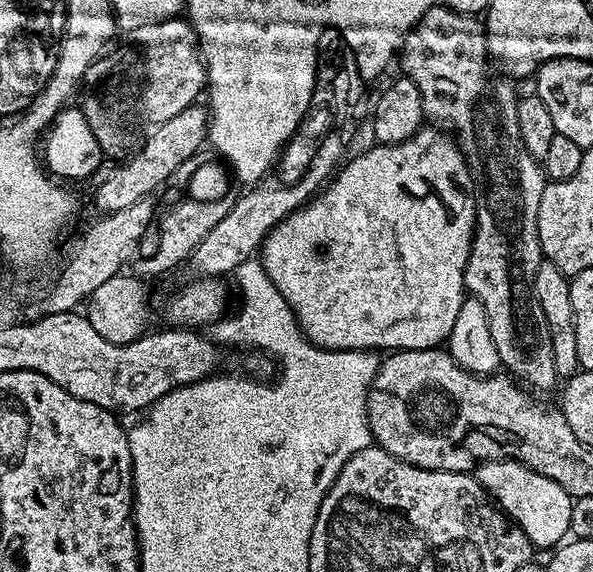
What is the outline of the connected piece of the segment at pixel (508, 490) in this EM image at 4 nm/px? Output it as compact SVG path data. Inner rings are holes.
M510 459L482 462L473 476L494 504L525 531L536 550L550 550L570 534L569 511L573 499L553 479L545 479L545 475Z

